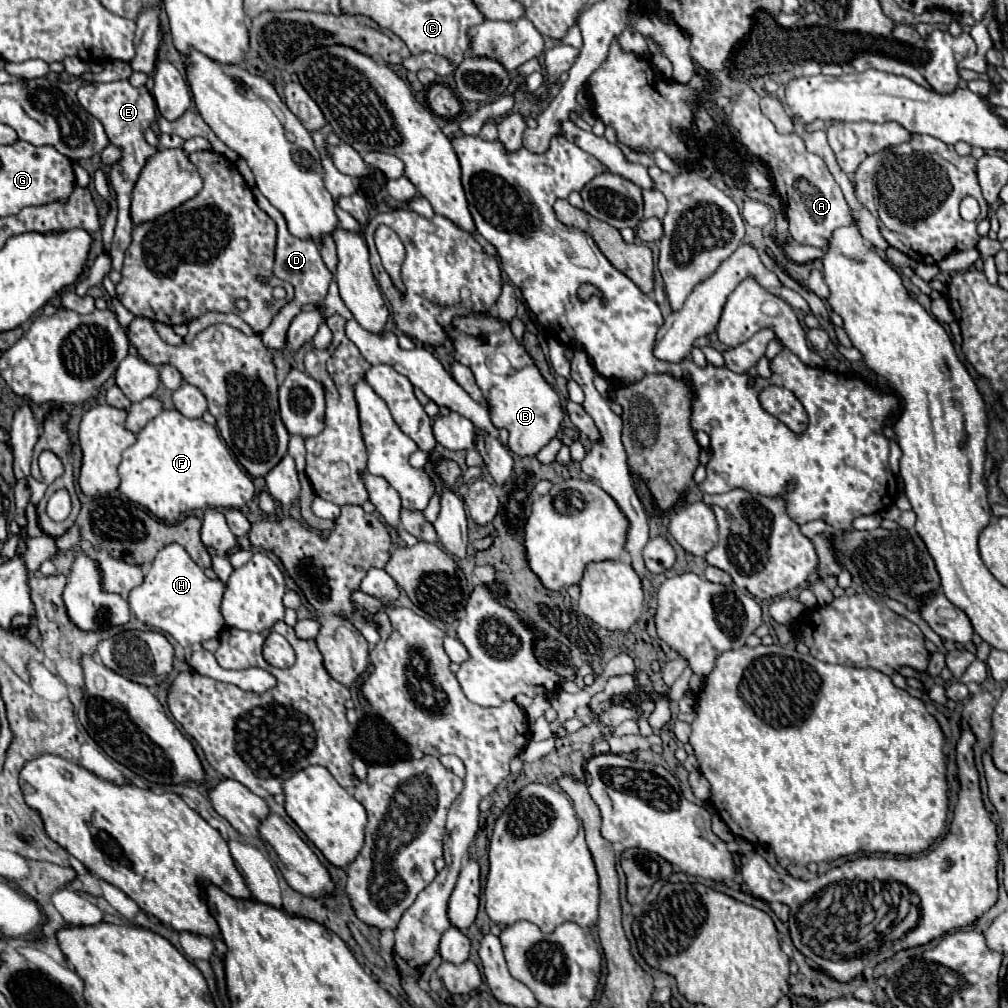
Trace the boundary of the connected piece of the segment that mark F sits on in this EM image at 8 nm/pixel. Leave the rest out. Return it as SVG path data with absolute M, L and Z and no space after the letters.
M162 410L154 420L150 420L138 434L136 444L126 448L122 454L122 464L118 466L120 492L150 510L156 518L164 522L178 522L184 512L202 508L242 508L254 496L254 484L248 472L236 462L226 442L218 436L216 426L206 424L202 418L190 420L178 410Z

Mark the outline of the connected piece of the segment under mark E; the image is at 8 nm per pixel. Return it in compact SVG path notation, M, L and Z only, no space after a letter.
M114 80L114 82L92 82L92 84L84 84L78 88L78 102L82 104L82 108L86 108L94 118L98 118L110 138L112 144L122 148L122 160L118 164L112 166L108 180L116 190L116 202L118 202L118 222L116 222L116 232L114 232L114 240L112 240L112 248L110 248L110 258L112 258L112 268L114 270L122 270L122 262L124 262L124 252L130 246L130 232L132 232L132 218L130 218L130 196L132 196L132 188L140 176L140 170L144 168L148 156L152 156L156 152L156 148L152 148L150 144L146 144L144 140L144 130L152 124L154 116L156 116L156 104L152 94L146 90L146 86L142 88L134 88L128 80Z

